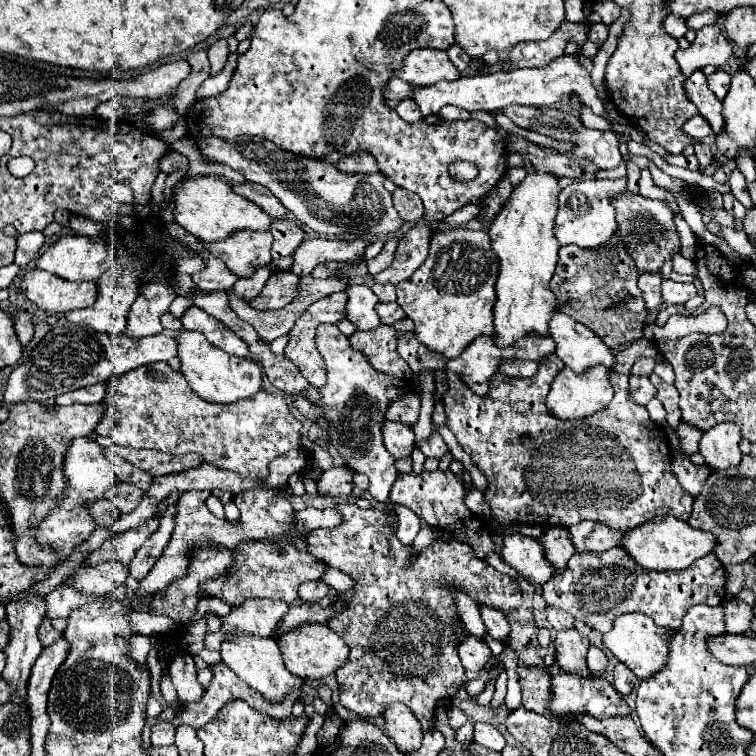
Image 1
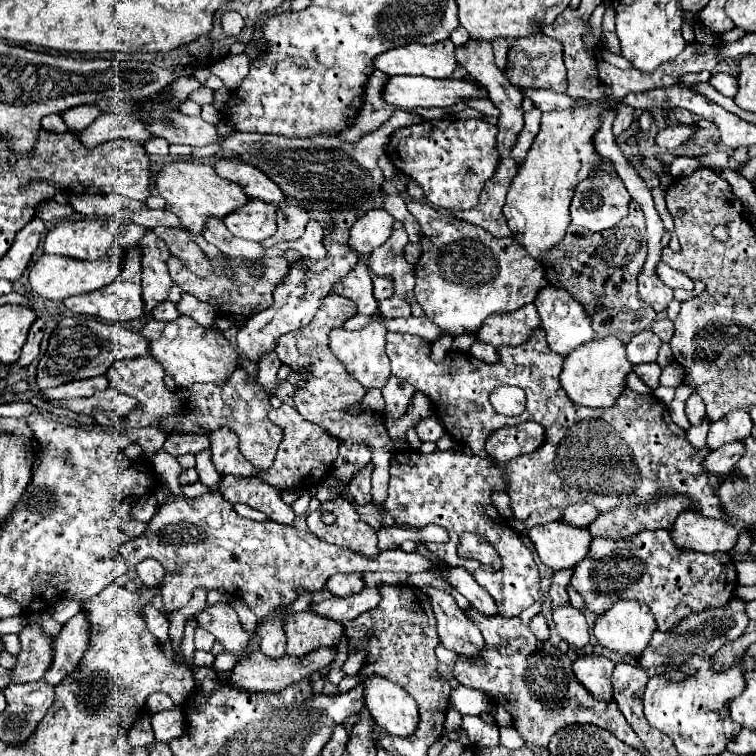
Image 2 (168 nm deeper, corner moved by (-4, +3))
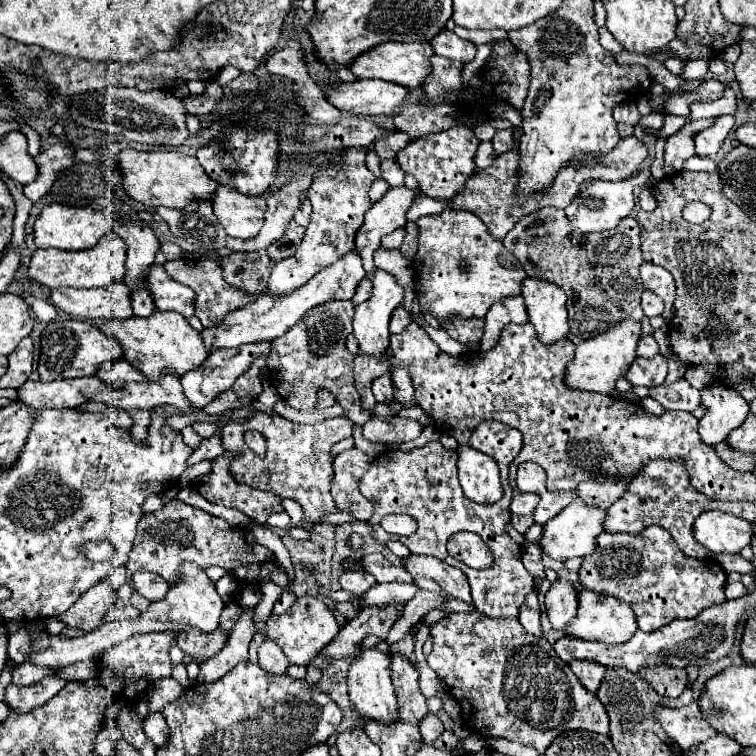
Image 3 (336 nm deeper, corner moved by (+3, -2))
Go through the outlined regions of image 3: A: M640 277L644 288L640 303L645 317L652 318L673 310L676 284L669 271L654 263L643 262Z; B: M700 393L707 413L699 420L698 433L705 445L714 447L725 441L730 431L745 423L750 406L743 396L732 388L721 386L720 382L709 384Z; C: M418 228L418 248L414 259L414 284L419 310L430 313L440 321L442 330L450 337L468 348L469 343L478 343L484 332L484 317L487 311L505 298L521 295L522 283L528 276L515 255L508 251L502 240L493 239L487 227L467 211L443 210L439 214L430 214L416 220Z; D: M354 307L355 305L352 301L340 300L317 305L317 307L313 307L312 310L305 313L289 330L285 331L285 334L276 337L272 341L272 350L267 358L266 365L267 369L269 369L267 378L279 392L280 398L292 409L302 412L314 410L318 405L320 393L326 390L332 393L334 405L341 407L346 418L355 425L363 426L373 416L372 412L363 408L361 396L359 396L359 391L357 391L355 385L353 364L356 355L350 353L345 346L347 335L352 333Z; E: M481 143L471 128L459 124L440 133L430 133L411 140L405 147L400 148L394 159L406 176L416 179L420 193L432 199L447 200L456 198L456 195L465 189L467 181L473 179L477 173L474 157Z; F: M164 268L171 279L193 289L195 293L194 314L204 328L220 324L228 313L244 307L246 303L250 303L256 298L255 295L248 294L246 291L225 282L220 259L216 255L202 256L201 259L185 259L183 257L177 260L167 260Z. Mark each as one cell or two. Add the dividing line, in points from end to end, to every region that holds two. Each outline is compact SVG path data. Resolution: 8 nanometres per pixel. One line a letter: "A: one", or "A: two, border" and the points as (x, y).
A: two, border (644, 290), (648, 289), (655, 293), (666, 309)
B: one
C: two, border (483, 319), (458, 317), (452, 320), (440, 321)
D: one
E: one
F: one

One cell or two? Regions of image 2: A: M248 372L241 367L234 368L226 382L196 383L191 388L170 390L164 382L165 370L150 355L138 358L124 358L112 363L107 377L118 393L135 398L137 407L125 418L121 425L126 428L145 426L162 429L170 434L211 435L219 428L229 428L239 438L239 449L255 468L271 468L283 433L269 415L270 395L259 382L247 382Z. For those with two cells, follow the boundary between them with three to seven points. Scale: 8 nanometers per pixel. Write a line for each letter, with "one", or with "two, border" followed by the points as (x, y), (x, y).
A: one

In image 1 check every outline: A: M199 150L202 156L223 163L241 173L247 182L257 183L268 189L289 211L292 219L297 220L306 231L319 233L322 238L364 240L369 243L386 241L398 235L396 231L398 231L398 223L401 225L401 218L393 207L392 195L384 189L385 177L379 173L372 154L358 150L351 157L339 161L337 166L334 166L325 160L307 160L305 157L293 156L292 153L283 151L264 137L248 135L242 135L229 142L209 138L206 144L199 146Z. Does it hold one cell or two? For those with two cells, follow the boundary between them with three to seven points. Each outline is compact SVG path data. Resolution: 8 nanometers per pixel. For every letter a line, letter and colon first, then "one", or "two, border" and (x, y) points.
A: two, border (337, 166), (341, 172), (349, 174), (378, 172)

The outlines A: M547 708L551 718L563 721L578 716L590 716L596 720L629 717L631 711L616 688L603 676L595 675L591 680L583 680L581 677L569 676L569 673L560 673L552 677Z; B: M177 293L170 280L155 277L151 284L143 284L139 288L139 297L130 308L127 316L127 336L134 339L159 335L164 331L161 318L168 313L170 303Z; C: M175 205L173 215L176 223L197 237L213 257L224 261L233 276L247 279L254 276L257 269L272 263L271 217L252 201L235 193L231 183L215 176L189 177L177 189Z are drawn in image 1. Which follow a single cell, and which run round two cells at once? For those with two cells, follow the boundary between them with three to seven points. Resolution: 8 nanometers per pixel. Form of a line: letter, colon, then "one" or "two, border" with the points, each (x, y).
A: one
B: one
C: two, border (268, 232), (234, 231), (226, 238), (219, 240), (199, 240)

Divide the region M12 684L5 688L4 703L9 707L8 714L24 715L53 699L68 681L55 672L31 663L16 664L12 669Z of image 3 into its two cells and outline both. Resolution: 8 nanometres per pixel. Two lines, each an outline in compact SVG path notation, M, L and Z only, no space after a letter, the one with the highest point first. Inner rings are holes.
M31 663L16 664L12 669L12 684L17 687L28 686L38 681L45 676L52 675L55 672L43 667L31 665Z
M57 674L42 677L38 683L17 687L9 684L5 688L4 703L9 707L8 714L24 715L53 699L68 681L61 679Z

